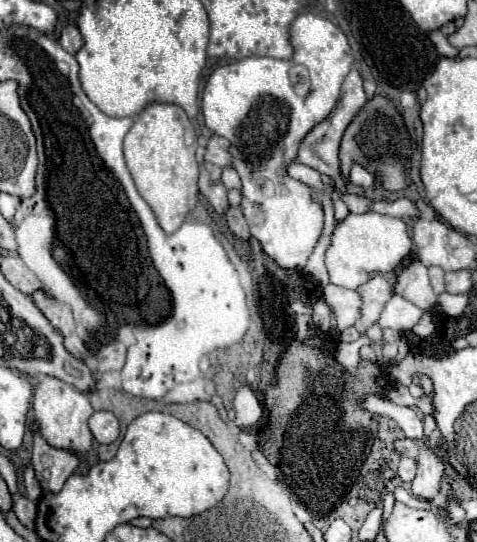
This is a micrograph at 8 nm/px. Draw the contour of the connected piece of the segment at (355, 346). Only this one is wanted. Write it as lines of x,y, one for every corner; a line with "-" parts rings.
361,336
356,342
340,342
338,348
336,348
336,362
340,362
342,370
346,374
354,374
356,368
358,368
358,362
360,362
360,356
358,356
358,350
360,346
368,345
368,337

